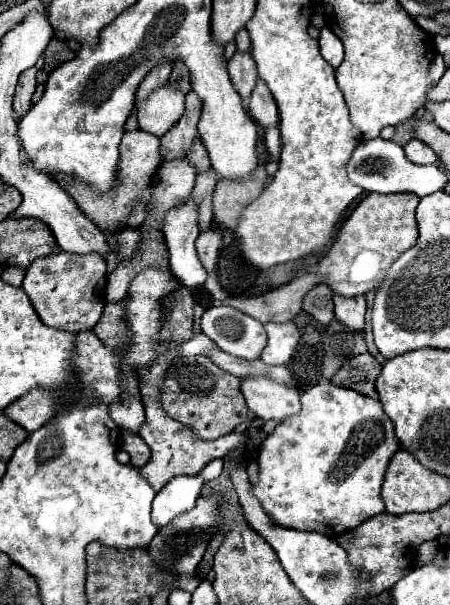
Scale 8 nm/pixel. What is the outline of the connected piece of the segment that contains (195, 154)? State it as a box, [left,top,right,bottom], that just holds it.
[186,137,210,173]

